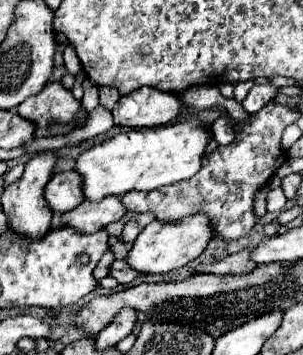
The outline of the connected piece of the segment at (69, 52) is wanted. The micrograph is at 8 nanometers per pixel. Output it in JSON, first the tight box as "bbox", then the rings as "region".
{"bbox":[63,45,81,75],"region":[[[67,45],[67,47],[65,47],[63,59],[65,59],[65,69],[67,69],[69,73],[77,75],[77,73],[81,71],[81,63],[79,63],[79,59],[77,59],[77,55],[75,55],[75,51],[73,51],[73,47],[71,47],[71,45]]]}

